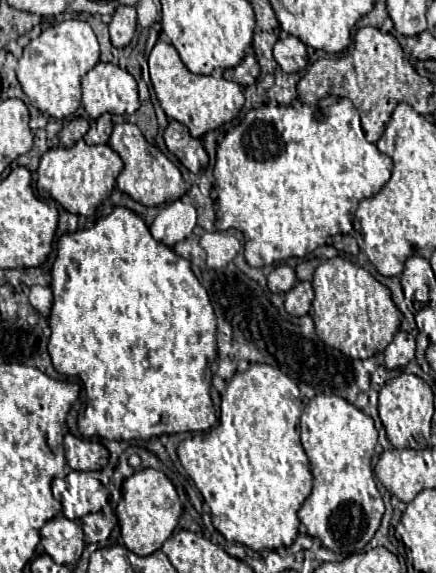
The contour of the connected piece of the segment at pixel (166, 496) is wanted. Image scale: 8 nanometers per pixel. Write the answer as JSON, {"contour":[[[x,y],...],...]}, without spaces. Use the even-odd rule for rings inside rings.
{"contour":[[[141,469],[135,471],[129,479],[125,479],[123,499],[117,507],[117,519],[119,519],[120,533],[125,541],[125,547],[135,555],[151,555],[153,551],[161,549],[165,539],[177,527],[181,513],[183,507],[179,503],[177,491],[163,471]]]}

